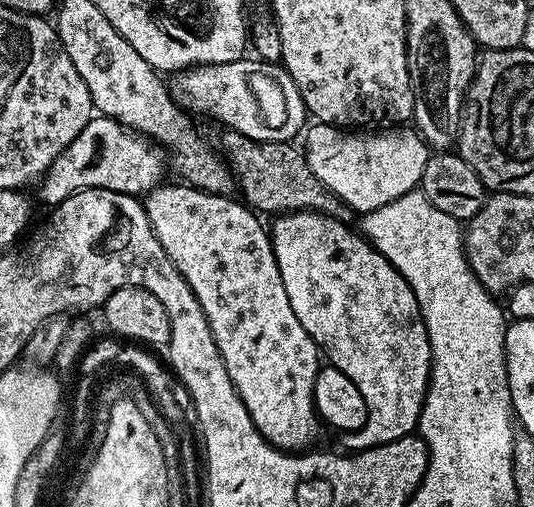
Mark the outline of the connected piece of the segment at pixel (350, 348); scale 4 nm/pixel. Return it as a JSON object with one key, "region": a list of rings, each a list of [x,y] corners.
{"region":[[[297,210],[278,215],[272,222],[275,223],[269,226],[271,247],[289,304],[293,304],[297,320],[301,320],[301,328],[313,336],[326,361],[357,384],[357,392],[361,392],[365,400],[366,415],[358,428],[344,433],[347,435],[343,438],[342,449],[347,452],[368,450],[416,433],[431,373],[431,345],[413,288],[409,288],[397,268],[393,268],[358,229],[341,220],[333,220],[314,210]]]}

